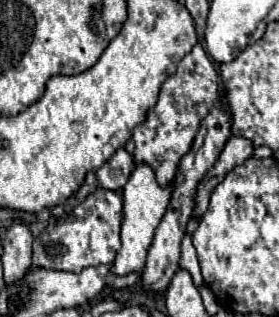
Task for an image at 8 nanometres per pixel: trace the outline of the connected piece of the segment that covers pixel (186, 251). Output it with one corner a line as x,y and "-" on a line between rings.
185,236
185,238
183,238
179,266
191,274
191,278
193,278
193,283
195,286
200,286
203,284
204,280
201,270
199,270
199,262
197,262
195,248
193,248
193,244
191,244
191,236

